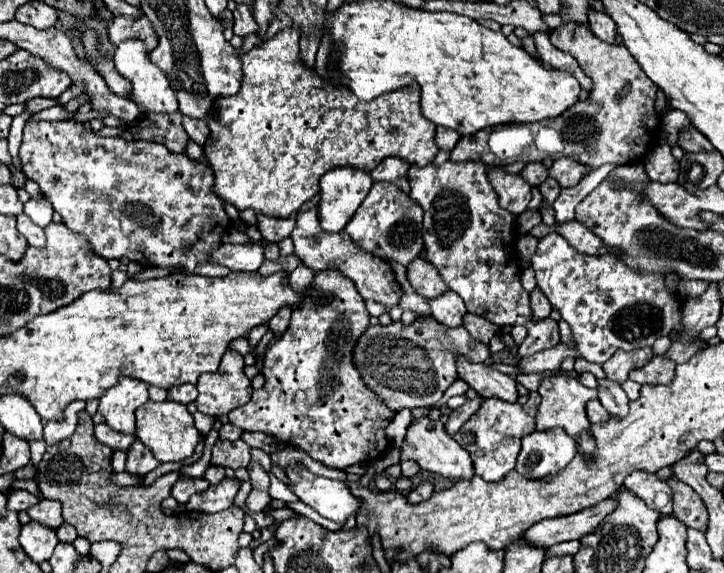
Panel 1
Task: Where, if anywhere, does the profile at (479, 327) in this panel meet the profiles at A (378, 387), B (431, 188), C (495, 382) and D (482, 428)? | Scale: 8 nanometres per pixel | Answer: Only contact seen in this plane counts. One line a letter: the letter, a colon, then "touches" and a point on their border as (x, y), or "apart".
A: touches (473, 337)
B: touches (484, 317)
C: apart
D: apart

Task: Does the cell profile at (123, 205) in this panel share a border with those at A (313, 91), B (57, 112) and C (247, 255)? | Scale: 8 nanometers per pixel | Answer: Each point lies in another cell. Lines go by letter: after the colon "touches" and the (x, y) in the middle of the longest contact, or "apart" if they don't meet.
A: touches (213, 182)
B: touches (48, 121)
C: touches (214, 252)

